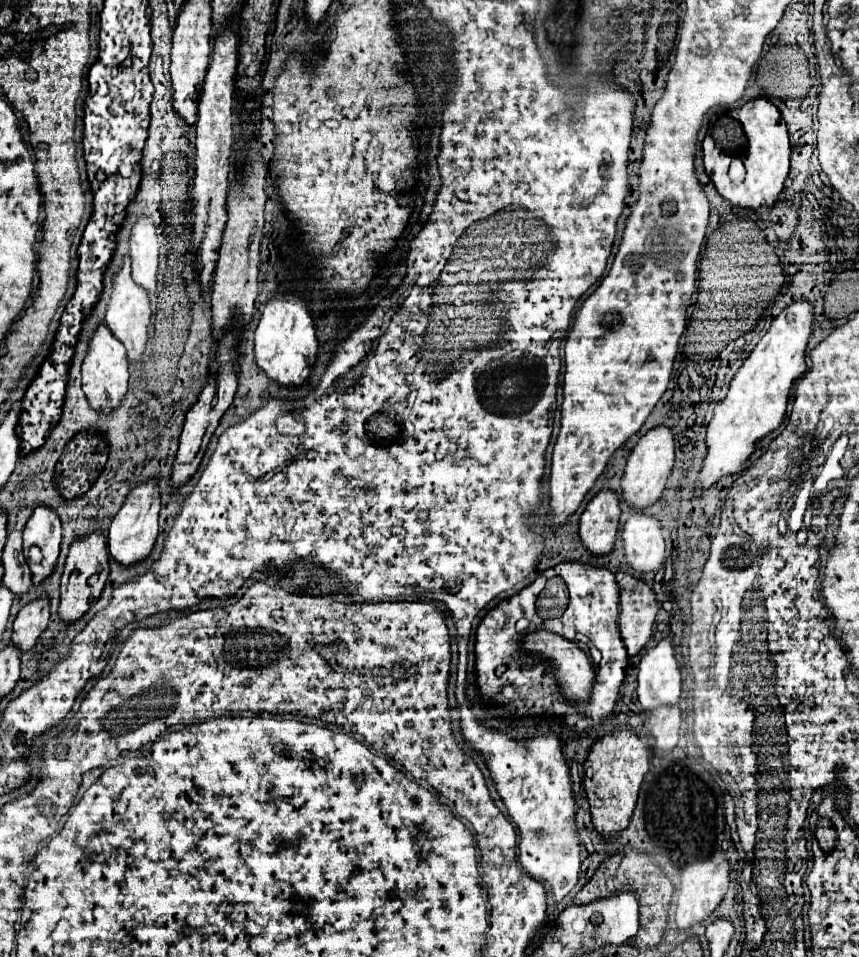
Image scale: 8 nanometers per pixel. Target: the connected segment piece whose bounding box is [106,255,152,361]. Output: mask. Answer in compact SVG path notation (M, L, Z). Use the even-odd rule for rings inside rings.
M124 255L124 263L112 281L112 295L110 295L110 303L108 303L108 311L106 311L106 323L108 323L108 329L112 329L114 337L118 337L124 343L130 361L140 359L140 355L144 351L150 315L152 315L150 297L148 297L148 293L144 293L144 289L140 289L140 285L136 285L136 281L132 281L132 259L130 259L130 255Z

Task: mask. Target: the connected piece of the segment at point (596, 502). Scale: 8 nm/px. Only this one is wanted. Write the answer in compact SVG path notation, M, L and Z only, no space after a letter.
M602 489L586 505L580 517L580 539L592 553L604 555L616 541L620 523L620 501L612 489Z

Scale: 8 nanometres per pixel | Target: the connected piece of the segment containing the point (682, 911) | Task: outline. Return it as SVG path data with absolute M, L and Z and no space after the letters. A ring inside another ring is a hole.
M724 851L712 853L706 861L688 861L680 869L680 887L678 887L678 903L676 903L676 925L678 929L688 929L692 923L708 917L718 903L724 899L730 877L730 861Z

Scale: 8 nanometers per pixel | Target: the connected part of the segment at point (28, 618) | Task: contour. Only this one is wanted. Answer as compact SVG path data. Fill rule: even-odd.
M38 597L30 603L26 603L14 621L14 633L12 633L12 641L22 649L30 649L34 647L36 639L40 637L40 633L46 629L48 625L48 617L50 617L50 597Z

